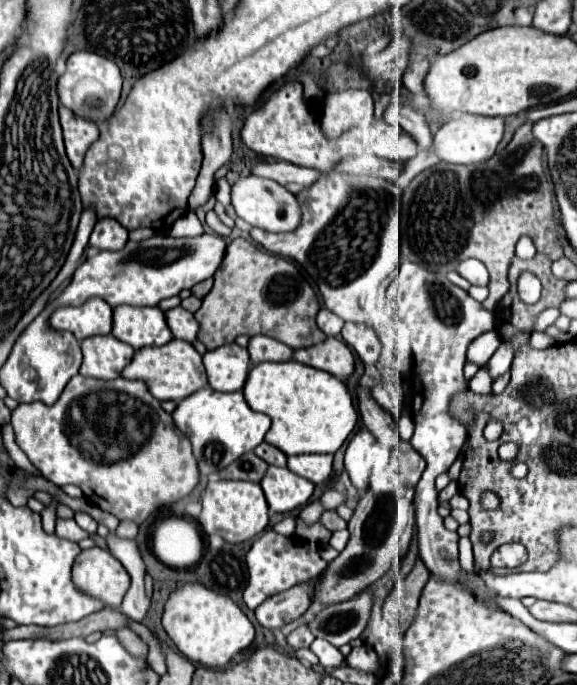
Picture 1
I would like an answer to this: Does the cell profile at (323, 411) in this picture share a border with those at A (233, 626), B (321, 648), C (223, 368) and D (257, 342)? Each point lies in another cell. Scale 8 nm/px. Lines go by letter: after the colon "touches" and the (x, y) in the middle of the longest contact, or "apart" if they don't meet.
A: apart
B: apart
C: touches (246, 378)
D: touches (272, 361)

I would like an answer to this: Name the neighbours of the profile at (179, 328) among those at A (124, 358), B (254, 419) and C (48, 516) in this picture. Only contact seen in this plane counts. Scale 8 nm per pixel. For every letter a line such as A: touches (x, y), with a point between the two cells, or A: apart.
A: apart
B: apart
C: apart

